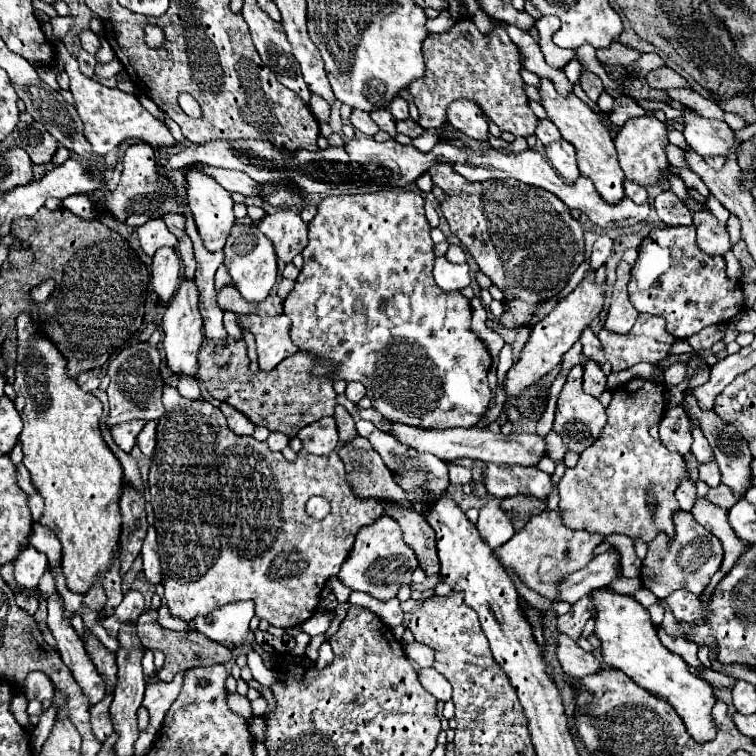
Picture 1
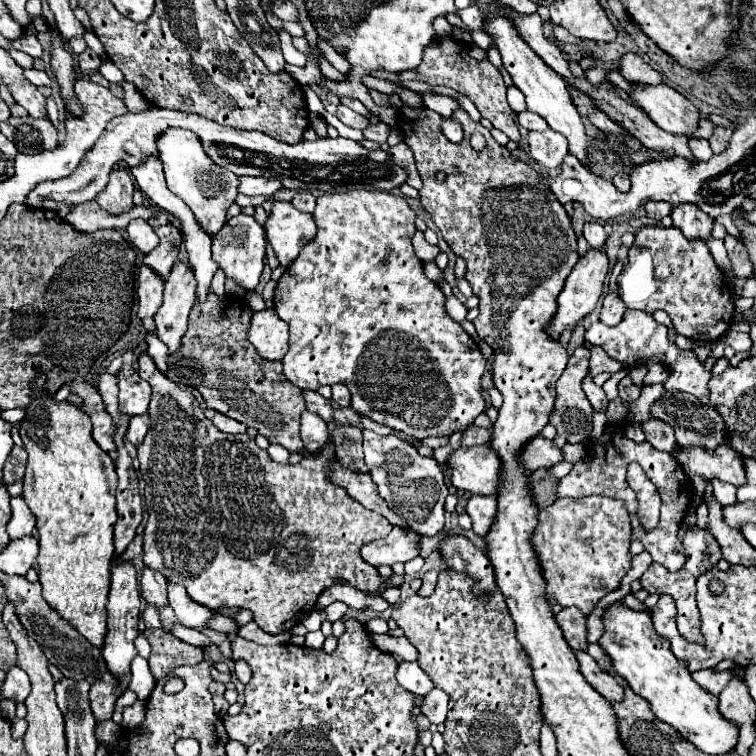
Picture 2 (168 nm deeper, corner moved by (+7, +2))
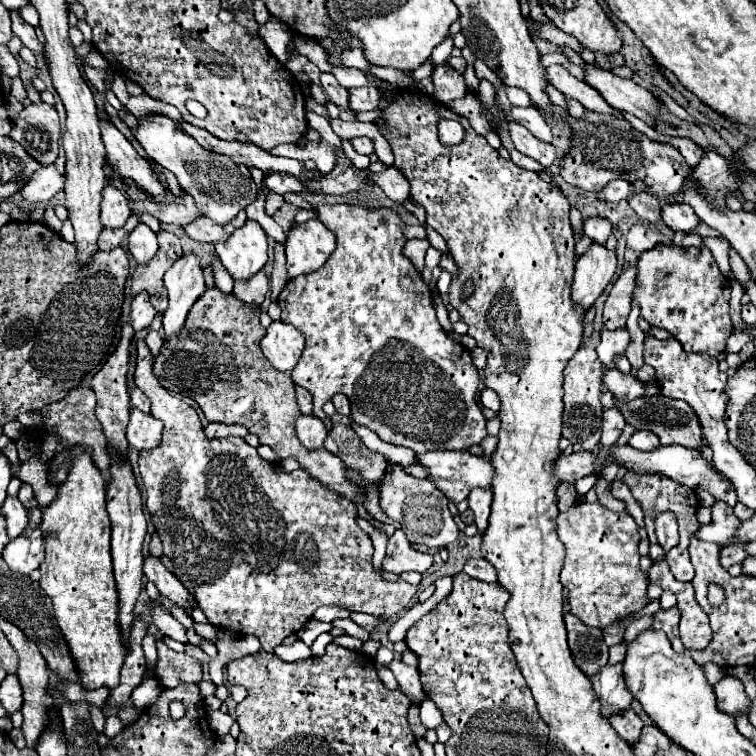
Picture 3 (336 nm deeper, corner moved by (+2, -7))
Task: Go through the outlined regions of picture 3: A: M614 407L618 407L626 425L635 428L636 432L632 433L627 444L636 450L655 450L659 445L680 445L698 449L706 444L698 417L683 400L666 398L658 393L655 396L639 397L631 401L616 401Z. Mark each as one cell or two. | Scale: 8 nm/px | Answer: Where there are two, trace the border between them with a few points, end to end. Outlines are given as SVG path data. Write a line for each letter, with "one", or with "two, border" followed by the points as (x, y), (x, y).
A: two, border (636, 431), (640, 429), (652, 431), (660, 444)

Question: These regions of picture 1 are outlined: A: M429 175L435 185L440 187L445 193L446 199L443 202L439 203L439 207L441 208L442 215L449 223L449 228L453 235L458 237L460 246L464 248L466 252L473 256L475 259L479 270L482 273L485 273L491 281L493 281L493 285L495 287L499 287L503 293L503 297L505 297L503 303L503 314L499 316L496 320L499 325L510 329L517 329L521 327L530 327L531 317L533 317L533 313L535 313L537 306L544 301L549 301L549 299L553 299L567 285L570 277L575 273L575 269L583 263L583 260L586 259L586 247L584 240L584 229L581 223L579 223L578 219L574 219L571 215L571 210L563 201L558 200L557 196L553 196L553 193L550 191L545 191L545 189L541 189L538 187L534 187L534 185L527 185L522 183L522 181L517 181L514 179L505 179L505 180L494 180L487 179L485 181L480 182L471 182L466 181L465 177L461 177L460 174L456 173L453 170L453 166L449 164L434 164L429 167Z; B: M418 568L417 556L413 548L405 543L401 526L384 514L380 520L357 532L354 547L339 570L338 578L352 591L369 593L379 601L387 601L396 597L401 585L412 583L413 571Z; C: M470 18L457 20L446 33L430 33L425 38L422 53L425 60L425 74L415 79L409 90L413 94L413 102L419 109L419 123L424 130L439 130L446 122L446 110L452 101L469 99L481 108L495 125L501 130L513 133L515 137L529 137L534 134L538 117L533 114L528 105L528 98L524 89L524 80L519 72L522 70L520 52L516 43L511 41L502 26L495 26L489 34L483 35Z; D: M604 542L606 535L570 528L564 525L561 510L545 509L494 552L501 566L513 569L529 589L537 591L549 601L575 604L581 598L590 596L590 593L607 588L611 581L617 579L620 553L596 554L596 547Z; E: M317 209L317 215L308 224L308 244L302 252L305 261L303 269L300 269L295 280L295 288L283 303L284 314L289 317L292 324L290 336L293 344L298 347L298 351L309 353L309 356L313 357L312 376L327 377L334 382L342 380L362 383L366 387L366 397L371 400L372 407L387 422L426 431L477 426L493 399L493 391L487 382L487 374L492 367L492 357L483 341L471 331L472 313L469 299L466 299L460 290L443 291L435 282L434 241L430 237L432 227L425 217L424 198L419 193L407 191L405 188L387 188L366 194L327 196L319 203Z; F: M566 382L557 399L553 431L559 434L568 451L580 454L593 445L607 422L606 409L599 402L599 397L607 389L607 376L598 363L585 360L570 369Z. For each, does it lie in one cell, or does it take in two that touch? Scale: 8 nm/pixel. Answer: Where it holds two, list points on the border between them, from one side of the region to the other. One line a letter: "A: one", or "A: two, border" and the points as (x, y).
A: one
B: one
C: one
D: two, border (596, 554), (559, 586), (560, 600)
E: one
F: two, border (584, 363), (582, 388), (598, 399)

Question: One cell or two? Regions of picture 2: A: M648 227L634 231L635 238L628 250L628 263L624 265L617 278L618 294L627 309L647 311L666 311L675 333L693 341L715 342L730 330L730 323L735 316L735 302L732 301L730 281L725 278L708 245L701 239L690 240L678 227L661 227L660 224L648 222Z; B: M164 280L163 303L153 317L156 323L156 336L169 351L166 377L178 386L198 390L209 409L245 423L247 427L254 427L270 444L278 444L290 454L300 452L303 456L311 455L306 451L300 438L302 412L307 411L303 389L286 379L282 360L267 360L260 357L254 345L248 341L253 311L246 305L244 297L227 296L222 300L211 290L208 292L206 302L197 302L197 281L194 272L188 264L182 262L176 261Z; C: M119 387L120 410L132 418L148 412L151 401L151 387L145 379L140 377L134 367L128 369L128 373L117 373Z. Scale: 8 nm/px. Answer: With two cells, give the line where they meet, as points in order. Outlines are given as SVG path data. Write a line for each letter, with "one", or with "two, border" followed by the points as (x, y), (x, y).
A: one
B: two, border (196, 301), (189, 311), (187, 327), (181, 339), (181, 346), (169, 354)
C: one

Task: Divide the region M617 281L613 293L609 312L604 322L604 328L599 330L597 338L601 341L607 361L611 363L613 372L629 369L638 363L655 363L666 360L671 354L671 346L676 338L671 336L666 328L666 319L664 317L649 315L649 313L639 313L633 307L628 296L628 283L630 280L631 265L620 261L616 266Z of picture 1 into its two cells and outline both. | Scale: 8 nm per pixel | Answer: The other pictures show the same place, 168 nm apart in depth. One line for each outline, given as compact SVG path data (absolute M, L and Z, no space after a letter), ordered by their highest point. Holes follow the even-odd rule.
M622 260L617 264L616 269L617 281L615 281L611 295L609 312L604 322L604 329L625 334L629 333L629 330L633 328L634 321L637 320L637 316L640 313L633 307L628 296L631 265Z
M649 313L639 314L629 333L620 334L601 328L597 338L603 345L605 357L611 363L613 372L629 369L644 361L655 365L661 360L666 360L671 354L671 346L676 341L676 338L672 337L666 328L666 319L656 315L649 315Z

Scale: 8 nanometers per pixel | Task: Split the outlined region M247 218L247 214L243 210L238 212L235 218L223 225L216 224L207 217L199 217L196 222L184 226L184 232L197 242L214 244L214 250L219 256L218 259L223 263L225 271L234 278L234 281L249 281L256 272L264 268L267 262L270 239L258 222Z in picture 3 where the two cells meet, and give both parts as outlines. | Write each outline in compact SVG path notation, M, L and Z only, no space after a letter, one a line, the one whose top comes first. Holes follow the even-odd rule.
M243 210L223 225L216 224L207 217L199 217L196 222L184 226L184 232L197 242L216 244L225 241L234 230L244 226L248 220L247 218L247 214Z
M255 220L234 230L223 242L217 242L215 252L225 271L234 281L249 281L267 262L270 239Z

